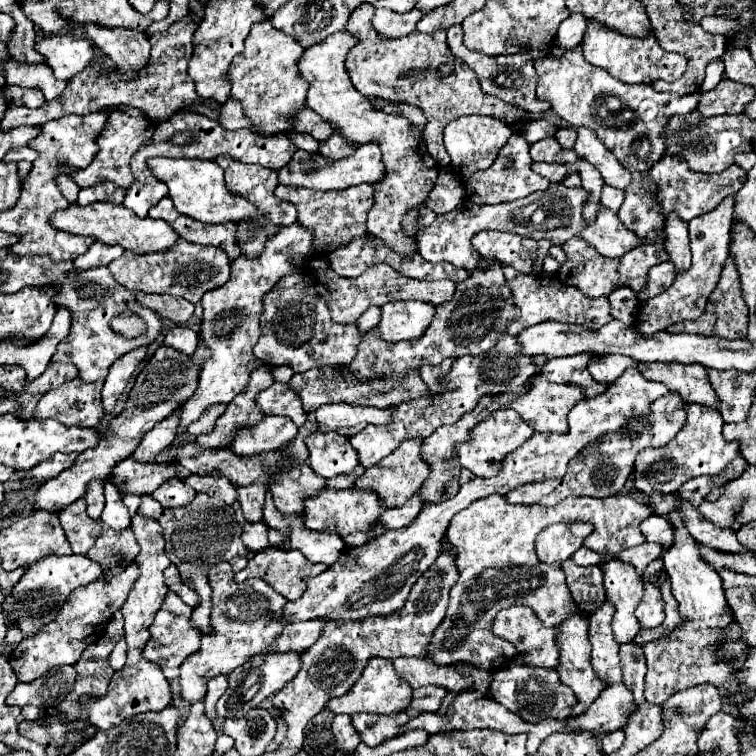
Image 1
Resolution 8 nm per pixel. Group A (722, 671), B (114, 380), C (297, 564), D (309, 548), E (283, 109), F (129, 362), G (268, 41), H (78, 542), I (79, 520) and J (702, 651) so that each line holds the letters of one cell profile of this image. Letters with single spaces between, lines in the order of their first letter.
A J
B F
C
D
E G
H I

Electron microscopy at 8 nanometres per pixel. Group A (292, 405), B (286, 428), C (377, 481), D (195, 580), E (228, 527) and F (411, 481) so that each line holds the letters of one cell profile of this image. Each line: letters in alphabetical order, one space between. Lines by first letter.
A
B
C F
D E

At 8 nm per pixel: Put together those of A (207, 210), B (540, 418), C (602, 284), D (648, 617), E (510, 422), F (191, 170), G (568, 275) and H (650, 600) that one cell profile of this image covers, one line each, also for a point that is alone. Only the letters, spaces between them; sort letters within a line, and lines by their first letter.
A F
B
C G
D H
E

